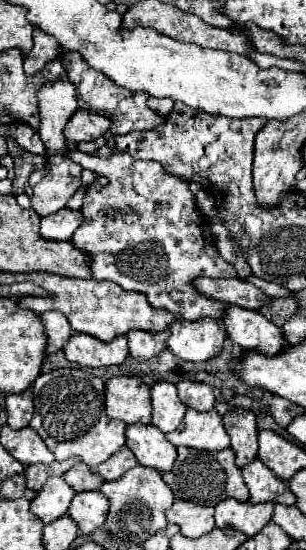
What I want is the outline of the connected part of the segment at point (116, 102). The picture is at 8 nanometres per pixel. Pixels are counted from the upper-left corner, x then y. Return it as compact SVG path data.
M69 53L61 59L71 83L77 87L77 101L81 109L87 111L97 111L103 113L111 119L113 129L109 129L113 135L125 135L129 131L151 131L157 129L159 125L163 125L167 121L167 117L157 115L153 109L147 107L147 95L145 93L131 93L127 89L117 87L115 83L111 83L111 79L107 79L101 71L95 71L87 65L87 61L79 55L79 53Z

